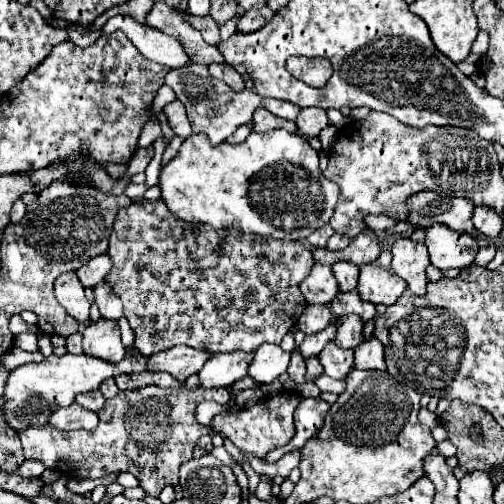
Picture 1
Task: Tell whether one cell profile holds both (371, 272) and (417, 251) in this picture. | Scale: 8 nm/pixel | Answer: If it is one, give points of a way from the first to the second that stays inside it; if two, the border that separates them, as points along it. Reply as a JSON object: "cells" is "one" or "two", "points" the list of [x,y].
{"cells":"two","points":[[389,248],[392,254],[390,267],[398,277],[401,277],[404,281],[406,281],[407,288]]}

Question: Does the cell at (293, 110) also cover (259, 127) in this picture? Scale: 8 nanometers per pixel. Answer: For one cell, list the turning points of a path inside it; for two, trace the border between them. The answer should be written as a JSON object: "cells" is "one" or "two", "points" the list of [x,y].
{"cells":"two","points":[[261,106],[264,107],[264,109],[267,109],[270,113],[272,113],[272,115],[275,115],[280,119],[287,119],[288,121],[296,122]]}

